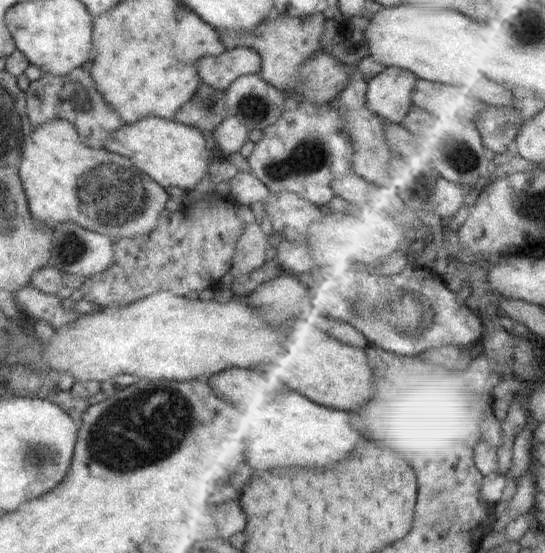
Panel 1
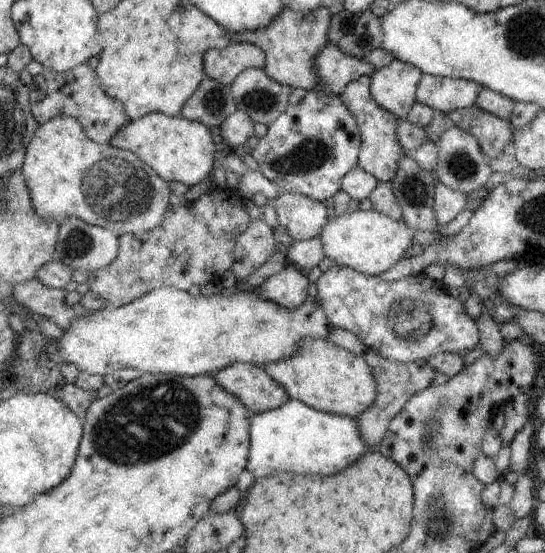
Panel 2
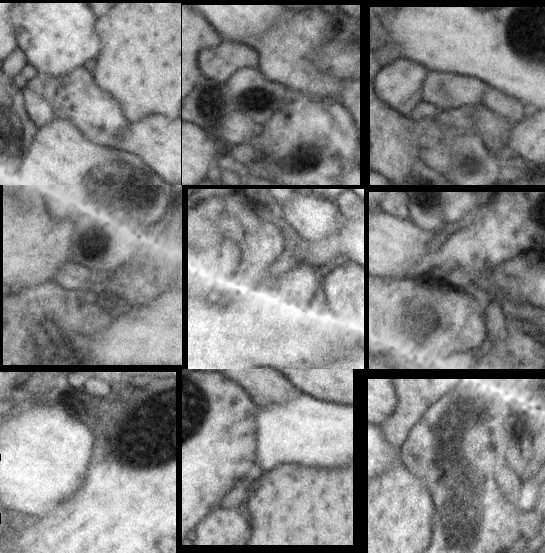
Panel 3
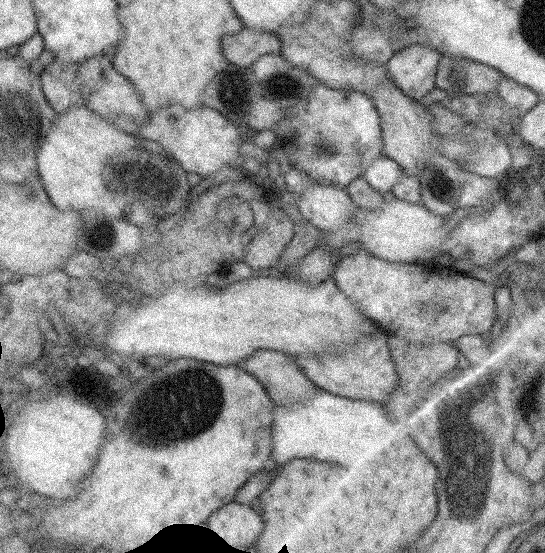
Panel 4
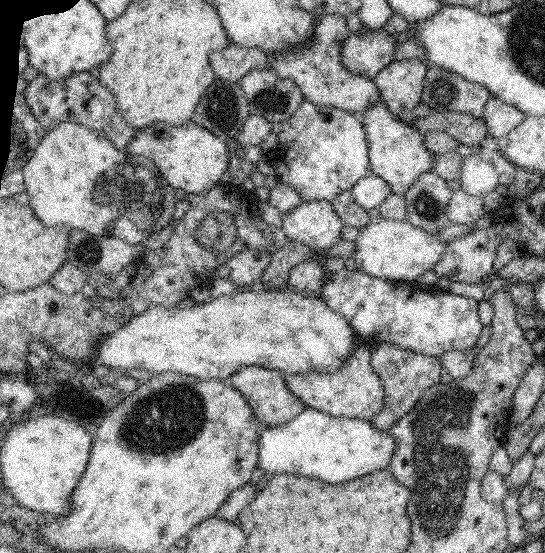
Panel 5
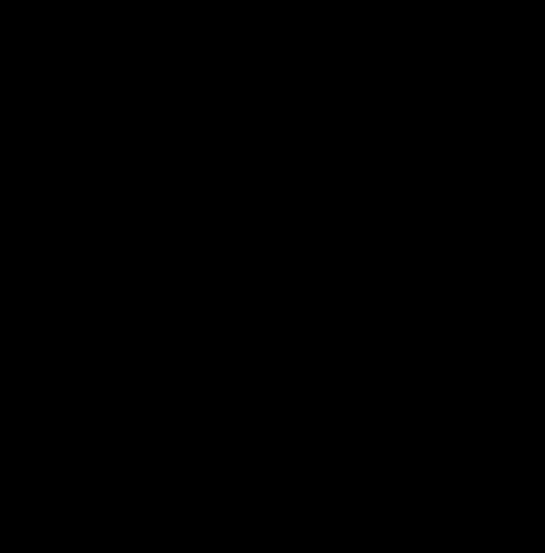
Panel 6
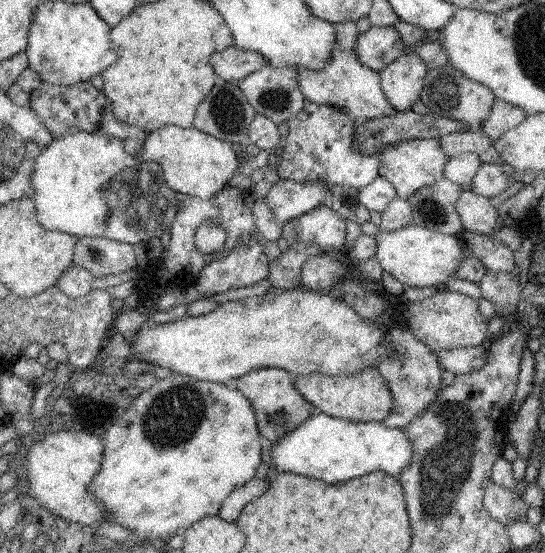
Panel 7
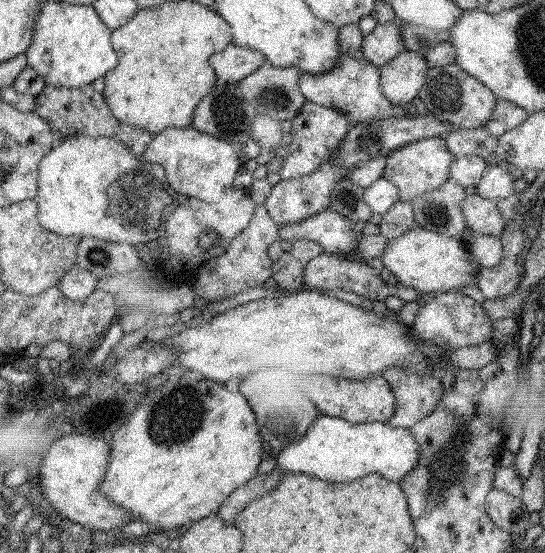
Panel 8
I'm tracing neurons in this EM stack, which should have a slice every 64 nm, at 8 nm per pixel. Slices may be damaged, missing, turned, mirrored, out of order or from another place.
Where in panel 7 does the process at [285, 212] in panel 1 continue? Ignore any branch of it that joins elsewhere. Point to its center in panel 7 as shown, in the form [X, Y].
[324, 227]

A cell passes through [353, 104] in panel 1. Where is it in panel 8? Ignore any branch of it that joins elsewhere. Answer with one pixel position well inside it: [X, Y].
[423, 166]

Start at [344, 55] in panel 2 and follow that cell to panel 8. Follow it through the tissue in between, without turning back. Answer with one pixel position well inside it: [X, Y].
[385, 41]

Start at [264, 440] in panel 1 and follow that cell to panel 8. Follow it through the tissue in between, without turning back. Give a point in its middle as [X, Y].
[332, 450]

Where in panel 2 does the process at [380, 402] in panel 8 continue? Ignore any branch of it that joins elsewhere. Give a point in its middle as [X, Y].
[340, 383]

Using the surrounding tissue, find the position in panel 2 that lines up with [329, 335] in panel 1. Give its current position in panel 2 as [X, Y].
[327, 341]

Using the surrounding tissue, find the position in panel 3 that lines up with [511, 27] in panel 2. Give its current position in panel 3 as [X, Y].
[512, 22]

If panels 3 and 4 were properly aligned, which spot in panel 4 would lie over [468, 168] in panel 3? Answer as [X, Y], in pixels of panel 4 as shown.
[478, 154]

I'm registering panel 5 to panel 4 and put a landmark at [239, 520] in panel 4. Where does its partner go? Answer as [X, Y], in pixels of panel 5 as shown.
[220, 534]

